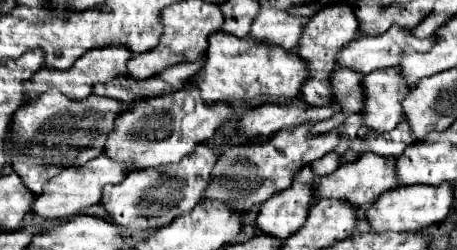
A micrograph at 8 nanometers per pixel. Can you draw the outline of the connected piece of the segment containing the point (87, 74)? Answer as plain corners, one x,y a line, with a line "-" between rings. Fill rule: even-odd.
123,46
117,48
99,48
99,50
87,50
83,58
79,58
69,70
55,70
55,68
41,68
31,80
29,80
29,90
31,92
43,92
49,88
57,88
71,100
83,100
93,92
93,86
97,82
109,82
115,76
125,76
127,74
127,62
133,58
133,52

